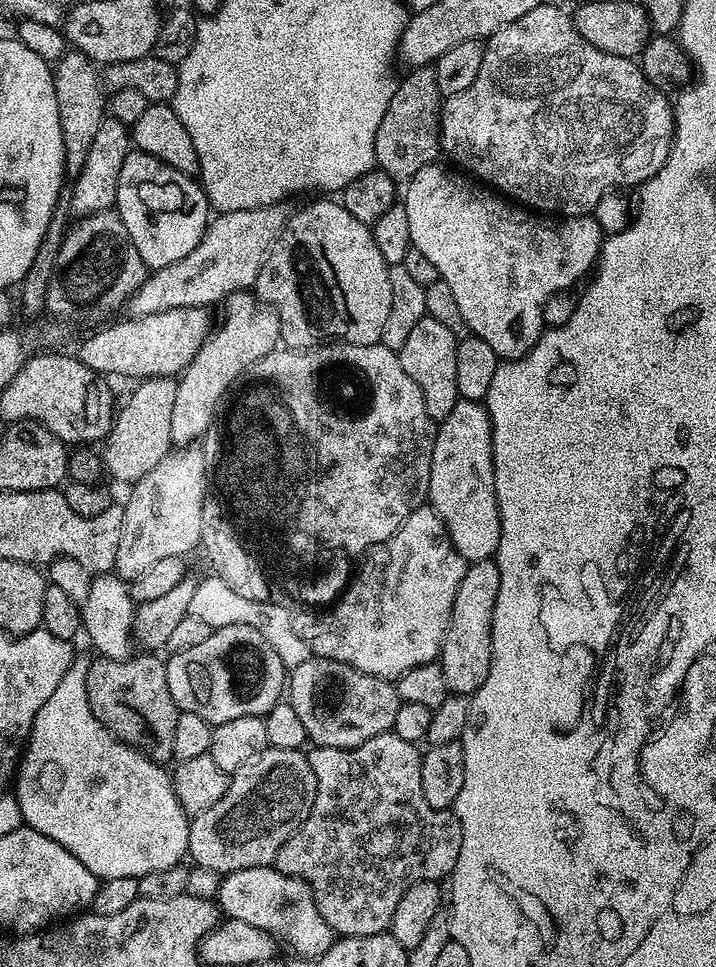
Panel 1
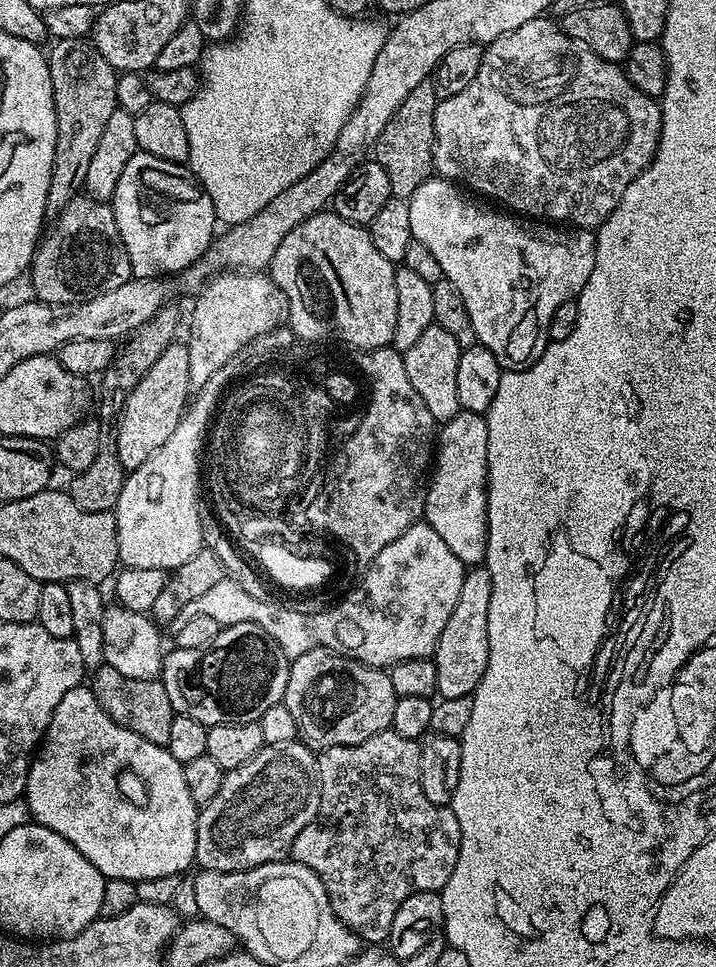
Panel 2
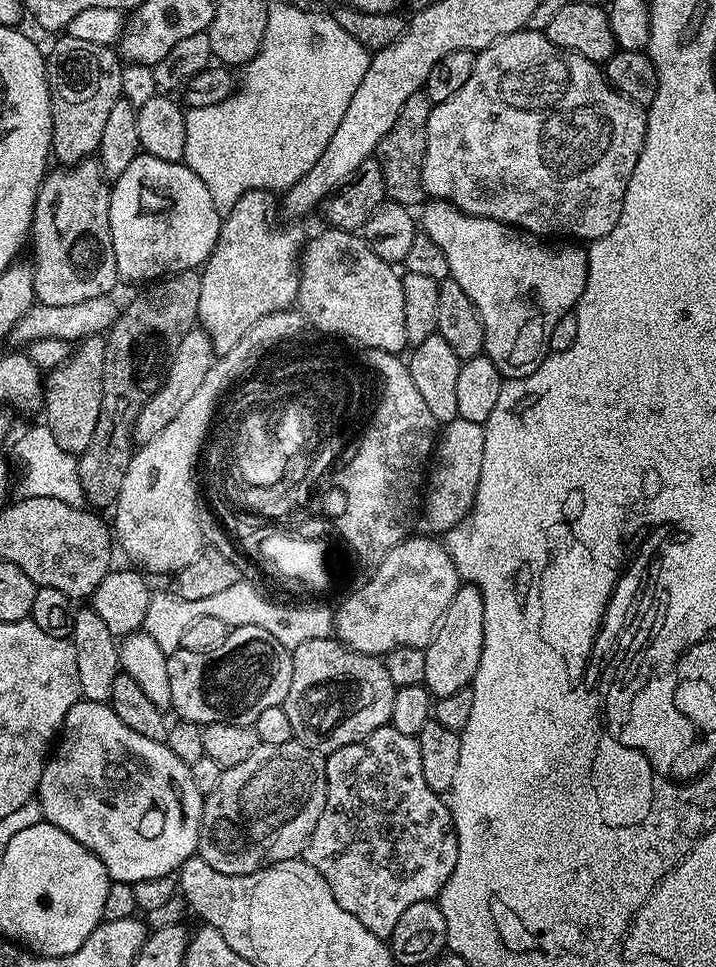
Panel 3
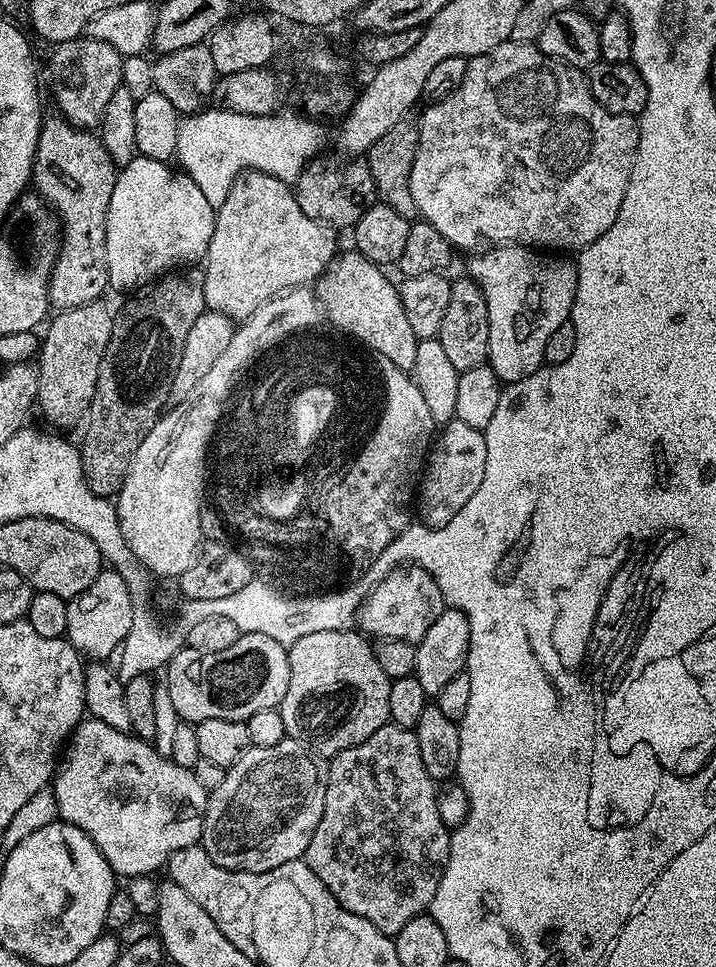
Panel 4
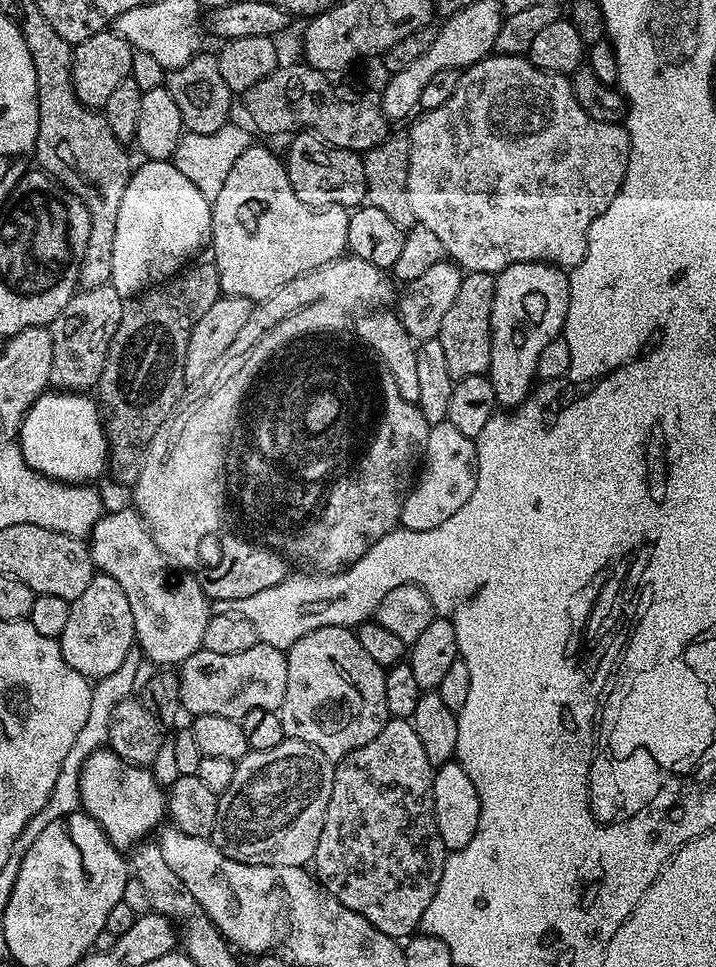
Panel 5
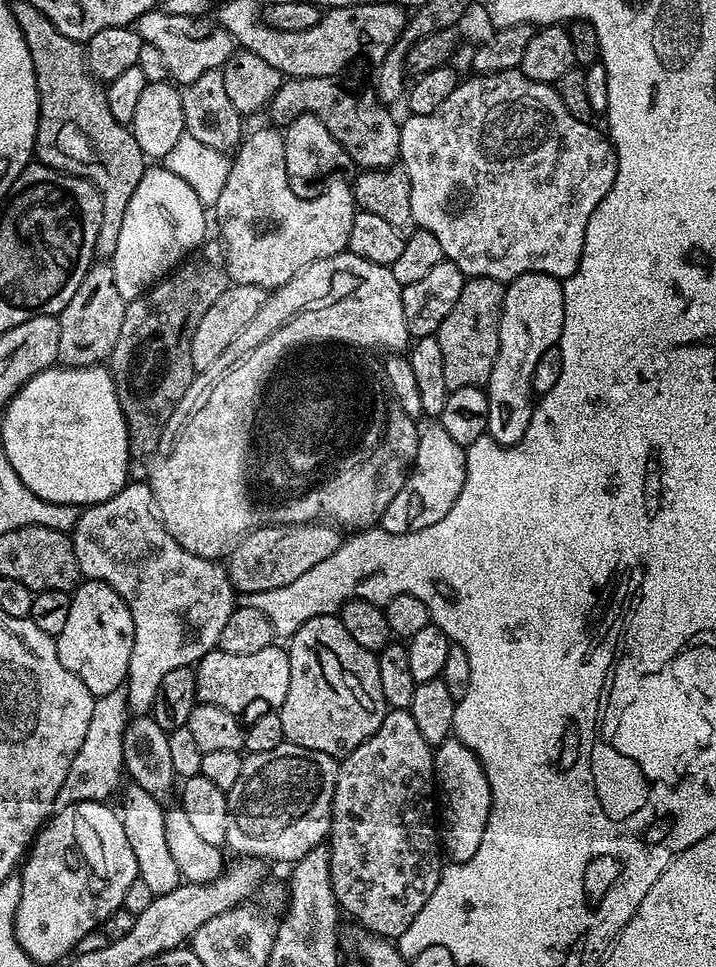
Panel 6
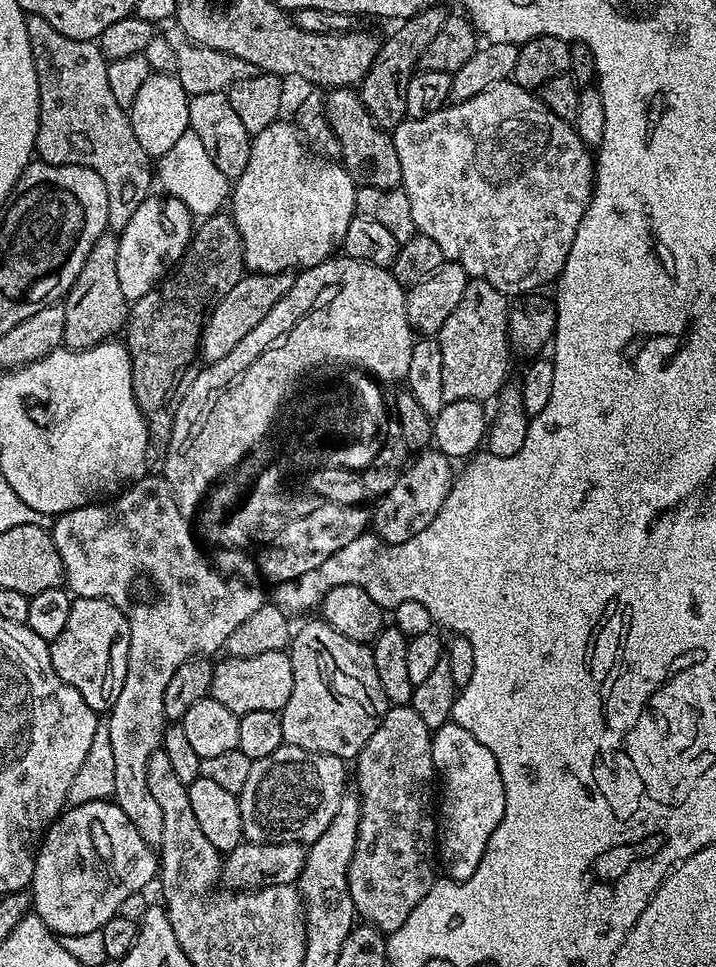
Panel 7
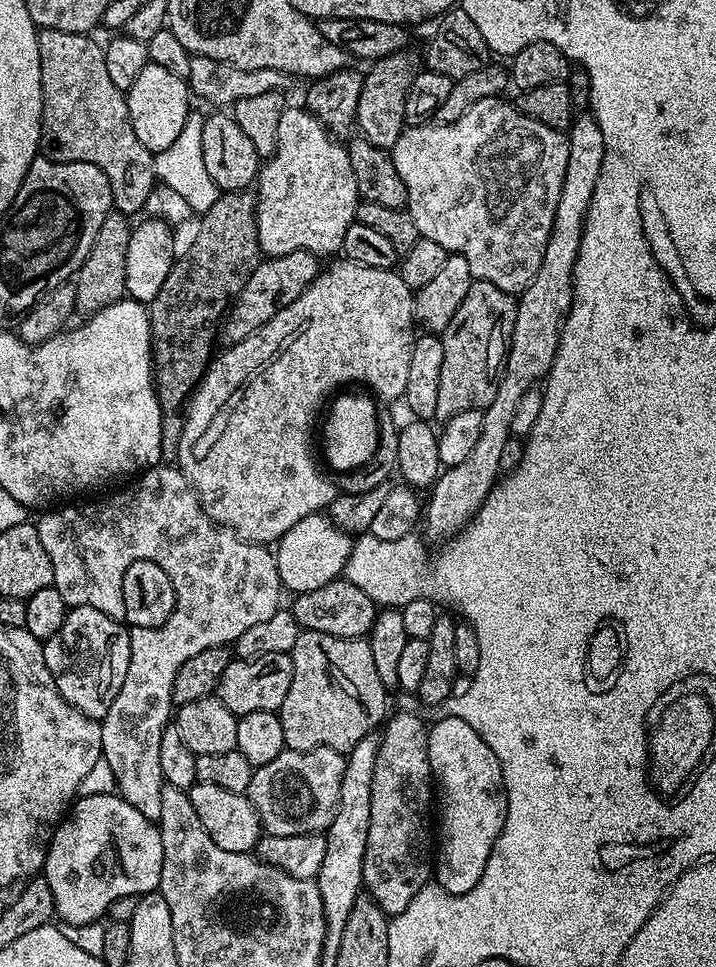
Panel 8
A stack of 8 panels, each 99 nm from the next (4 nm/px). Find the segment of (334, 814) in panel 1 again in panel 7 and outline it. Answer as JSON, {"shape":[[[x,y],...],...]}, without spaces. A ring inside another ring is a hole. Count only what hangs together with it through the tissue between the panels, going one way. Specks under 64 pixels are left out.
{"shape":[[[410,706],[389,707],[378,730],[370,734],[370,742],[362,746],[354,767],[354,788],[360,798],[360,817],[358,842],[354,846],[354,858],[350,858],[348,871],[350,898],[361,921],[390,934],[398,930],[406,918],[410,918],[414,906],[426,898],[430,886],[438,879],[438,808],[434,803],[437,779],[436,767],[432,761],[432,732]]]}

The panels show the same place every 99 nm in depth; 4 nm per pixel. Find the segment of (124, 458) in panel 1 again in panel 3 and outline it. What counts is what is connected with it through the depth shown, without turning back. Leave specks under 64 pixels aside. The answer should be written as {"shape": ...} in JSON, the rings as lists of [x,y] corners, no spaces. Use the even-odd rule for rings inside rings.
{"shape":[[[199,326],[191,328],[186,334],[186,338],[182,338],[182,342],[178,342],[178,350],[172,355],[172,362],[168,365],[168,371],[164,374],[164,380],[160,383],[159,390],[142,406],[132,427],[132,438],[137,445],[150,442],[150,438],[154,438],[154,434],[162,431],[182,411],[189,398],[198,391],[198,386],[202,386],[206,374],[210,374],[210,366],[217,356],[210,338]]]}

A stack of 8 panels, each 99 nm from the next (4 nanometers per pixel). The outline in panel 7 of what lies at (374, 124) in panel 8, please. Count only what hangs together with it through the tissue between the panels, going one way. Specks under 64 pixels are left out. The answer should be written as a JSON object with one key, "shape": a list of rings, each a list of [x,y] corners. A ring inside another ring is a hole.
{"shape":[[[443,6],[422,10],[406,20],[399,21],[393,27],[396,29],[389,34],[388,41],[385,39],[381,43],[370,70],[358,85],[360,101],[364,103],[370,118],[374,118],[378,127],[385,130],[397,128],[407,117],[406,86],[410,86],[410,78],[420,68],[422,53],[426,51],[426,46],[430,46],[438,30],[442,30],[449,14],[449,9],[444,9]]]}

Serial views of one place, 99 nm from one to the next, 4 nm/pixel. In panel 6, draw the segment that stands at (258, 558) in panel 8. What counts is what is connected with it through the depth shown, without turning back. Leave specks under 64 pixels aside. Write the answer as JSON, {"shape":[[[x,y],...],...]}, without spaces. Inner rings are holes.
{"shape":[[[129,482],[114,498],[85,507],[70,539],[81,577],[114,586],[126,602],[130,618],[134,618],[134,650],[126,681],[128,710],[132,714],[151,713],[154,694],[158,694],[163,676],[170,670],[178,670],[178,666],[199,664],[207,652],[219,645],[222,629],[238,606],[238,593],[230,582],[228,569],[223,563],[190,554],[170,535],[152,503],[152,488],[146,482]],[[129,783],[127,787],[123,789],[124,808],[119,809],[119,814],[122,826],[126,830],[126,838],[130,838],[130,850],[134,850],[134,862],[138,862],[138,879],[146,882],[153,897],[170,894],[170,890],[181,884],[182,877],[174,857],[170,854],[170,846],[166,843],[165,805],[146,794],[142,786]]]}

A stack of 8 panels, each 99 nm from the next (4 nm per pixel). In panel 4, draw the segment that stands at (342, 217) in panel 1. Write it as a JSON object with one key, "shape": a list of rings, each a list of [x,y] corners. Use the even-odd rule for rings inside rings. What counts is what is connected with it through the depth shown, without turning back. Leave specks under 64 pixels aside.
{"shape":[[[341,251],[332,257],[332,261],[315,281],[314,291],[326,320],[336,328],[341,328],[348,336],[353,336],[363,347],[376,353],[377,357],[394,362],[402,371],[411,373],[414,366],[414,354],[418,351],[418,340],[414,330],[410,330],[410,321],[406,319],[406,310],[402,310],[400,289],[387,276],[379,264],[370,262],[361,252]]]}

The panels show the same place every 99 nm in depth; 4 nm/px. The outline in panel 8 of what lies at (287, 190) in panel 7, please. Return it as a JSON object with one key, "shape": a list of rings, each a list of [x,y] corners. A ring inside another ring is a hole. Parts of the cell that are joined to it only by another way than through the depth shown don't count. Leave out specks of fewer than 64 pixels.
{"shape":[[[285,107],[282,118],[278,121],[276,153],[263,161],[259,177],[254,184],[258,242],[261,253],[268,258],[294,254],[294,250],[313,252],[318,258],[339,253],[344,246],[346,230],[350,230],[355,221],[356,205],[361,203],[347,147],[330,135],[307,107],[299,107]]]}

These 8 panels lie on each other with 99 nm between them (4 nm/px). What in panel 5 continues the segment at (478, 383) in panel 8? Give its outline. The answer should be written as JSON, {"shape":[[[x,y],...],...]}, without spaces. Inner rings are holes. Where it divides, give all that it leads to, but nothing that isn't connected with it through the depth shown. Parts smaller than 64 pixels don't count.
{"shape":[[[465,271],[461,275],[458,294],[454,298],[454,303],[450,305],[446,319],[442,322],[442,330],[438,337],[446,354],[446,370],[450,370],[453,381],[485,375],[492,367],[492,307],[495,289],[496,276],[493,273]]]}

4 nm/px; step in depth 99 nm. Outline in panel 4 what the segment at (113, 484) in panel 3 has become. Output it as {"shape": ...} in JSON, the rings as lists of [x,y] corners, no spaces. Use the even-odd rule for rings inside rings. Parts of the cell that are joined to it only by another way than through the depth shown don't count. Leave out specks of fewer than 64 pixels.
{"shape":[[[168,274],[157,279],[147,290],[133,295],[133,300],[115,317],[116,325],[104,352],[92,404],[87,410],[88,429],[84,432],[84,445],[80,444],[78,448],[86,482],[96,495],[119,496],[126,474],[130,474],[134,454],[138,454],[138,446],[142,446],[142,438],[154,430],[162,413],[169,407],[174,374],[182,358],[182,346],[186,346],[186,334],[190,334],[190,326],[194,326],[198,314],[206,311],[203,283],[180,275],[184,274]]]}

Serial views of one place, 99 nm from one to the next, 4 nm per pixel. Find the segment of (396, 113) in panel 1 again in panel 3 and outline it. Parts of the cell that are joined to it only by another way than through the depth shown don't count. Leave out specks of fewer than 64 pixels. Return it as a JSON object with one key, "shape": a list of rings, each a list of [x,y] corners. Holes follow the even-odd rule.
{"shape":[[[423,90],[410,94],[402,110],[398,110],[398,118],[394,118],[394,126],[390,126],[386,138],[382,138],[374,153],[374,159],[382,166],[385,197],[395,204],[415,206],[425,199],[426,193],[420,179],[422,162],[426,158],[426,122],[430,122],[432,106],[430,98]]]}

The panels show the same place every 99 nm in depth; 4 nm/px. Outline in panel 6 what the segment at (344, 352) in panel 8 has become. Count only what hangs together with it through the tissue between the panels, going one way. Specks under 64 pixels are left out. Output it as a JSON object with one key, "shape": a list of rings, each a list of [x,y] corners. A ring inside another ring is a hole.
{"shape":[[[347,250],[339,252],[337,256],[315,260],[310,266],[306,266],[306,270],[294,274],[290,282],[269,295],[268,301],[264,303],[262,310],[258,310],[258,315],[250,321],[246,330],[242,330],[242,334],[238,334],[238,338],[230,342],[222,358],[218,358],[219,364],[230,372],[230,396],[218,400],[218,408],[226,410],[218,410],[214,394],[204,388],[214,378],[218,378],[214,372],[208,368],[193,379],[182,402],[178,402],[174,414],[170,414],[170,422],[166,422],[162,430],[156,452],[148,465],[146,481],[152,488],[152,503],[156,506],[161,522],[182,547],[190,550],[190,554],[198,554],[214,561],[227,558],[236,548],[236,543],[257,527],[258,520],[252,510],[254,502],[250,497],[250,474],[246,458],[248,456],[249,459],[250,456],[250,437],[254,432],[255,417],[265,391],[264,383],[271,378],[276,363],[291,348],[324,346],[329,342],[336,346],[355,346],[357,349],[385,348],[383,351],[388,354],[403,353],[409,347],[410,337],[406,314],[402,314],[401,287],[389,265],[366,262],[366,258],[358,258]],[[204,430],[222,430],[222,436],[204,436],[212,434]]]}

